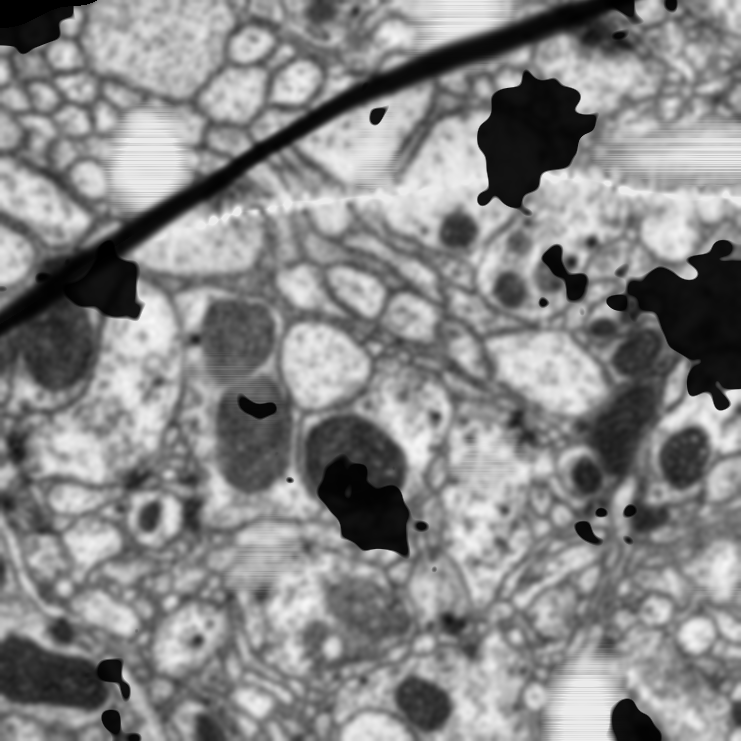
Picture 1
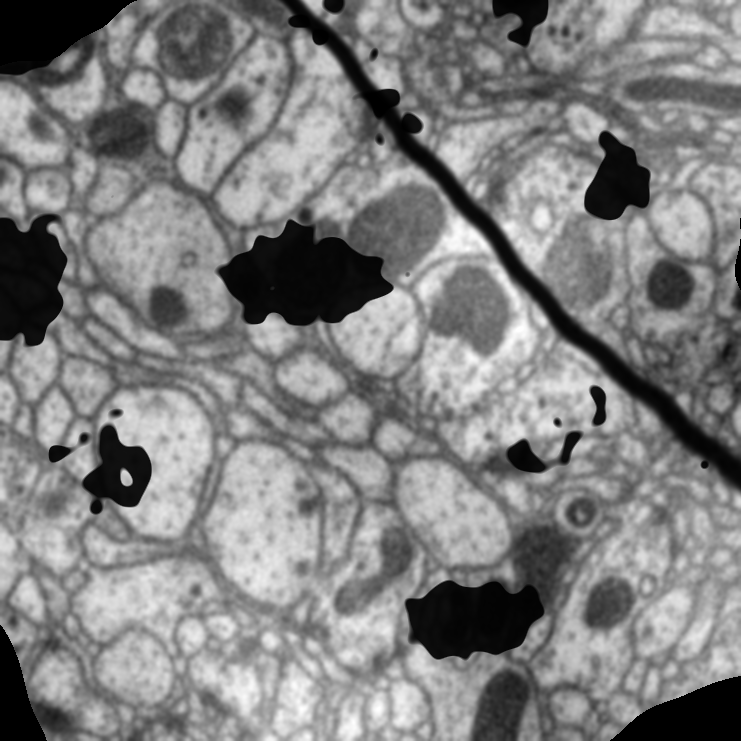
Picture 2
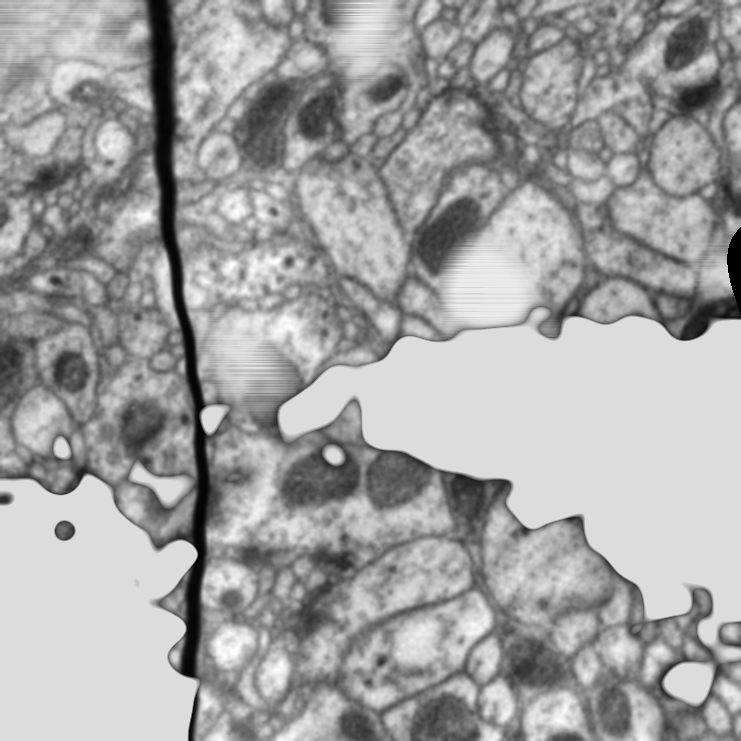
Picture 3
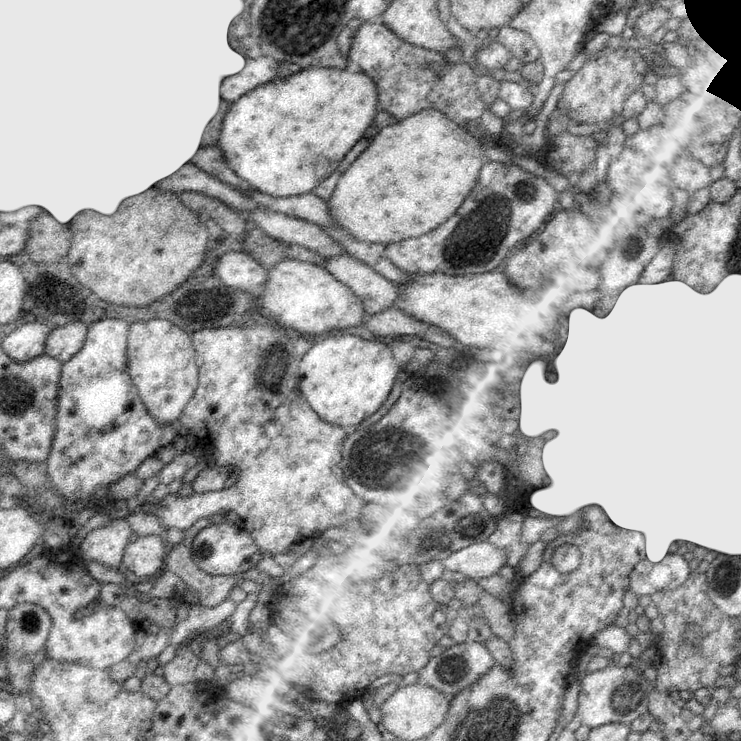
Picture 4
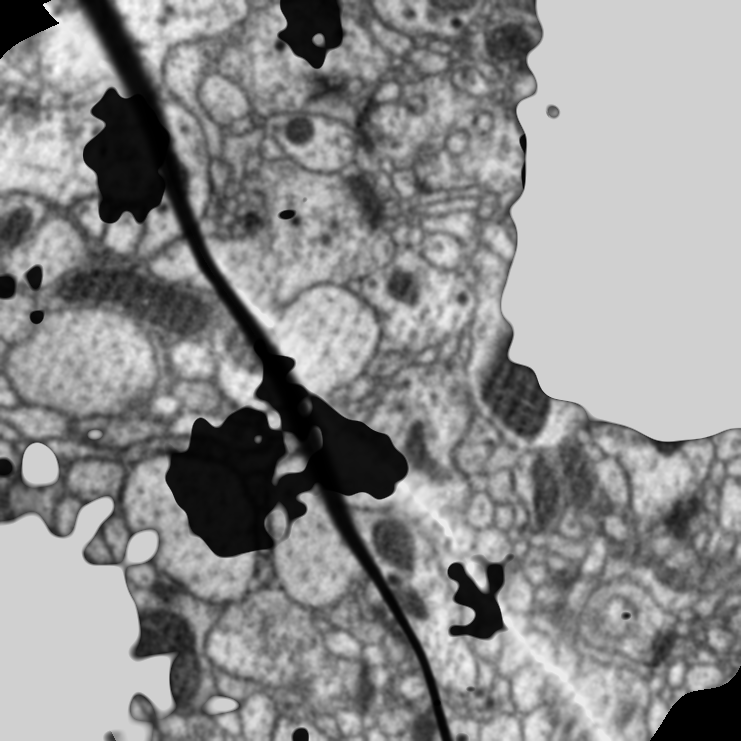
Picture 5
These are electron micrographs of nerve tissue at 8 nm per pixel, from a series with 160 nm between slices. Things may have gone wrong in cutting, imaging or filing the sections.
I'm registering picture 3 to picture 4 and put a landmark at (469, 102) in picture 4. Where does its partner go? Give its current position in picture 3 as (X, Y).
(586, 200)

